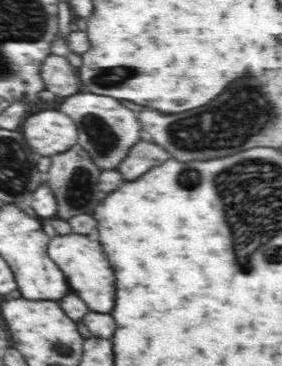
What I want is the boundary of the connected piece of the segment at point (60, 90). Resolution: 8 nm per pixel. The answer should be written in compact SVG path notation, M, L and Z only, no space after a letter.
M49 54L41 66L41 77L45 89L57 97L69 97L79 93L79 77L67 58Z

